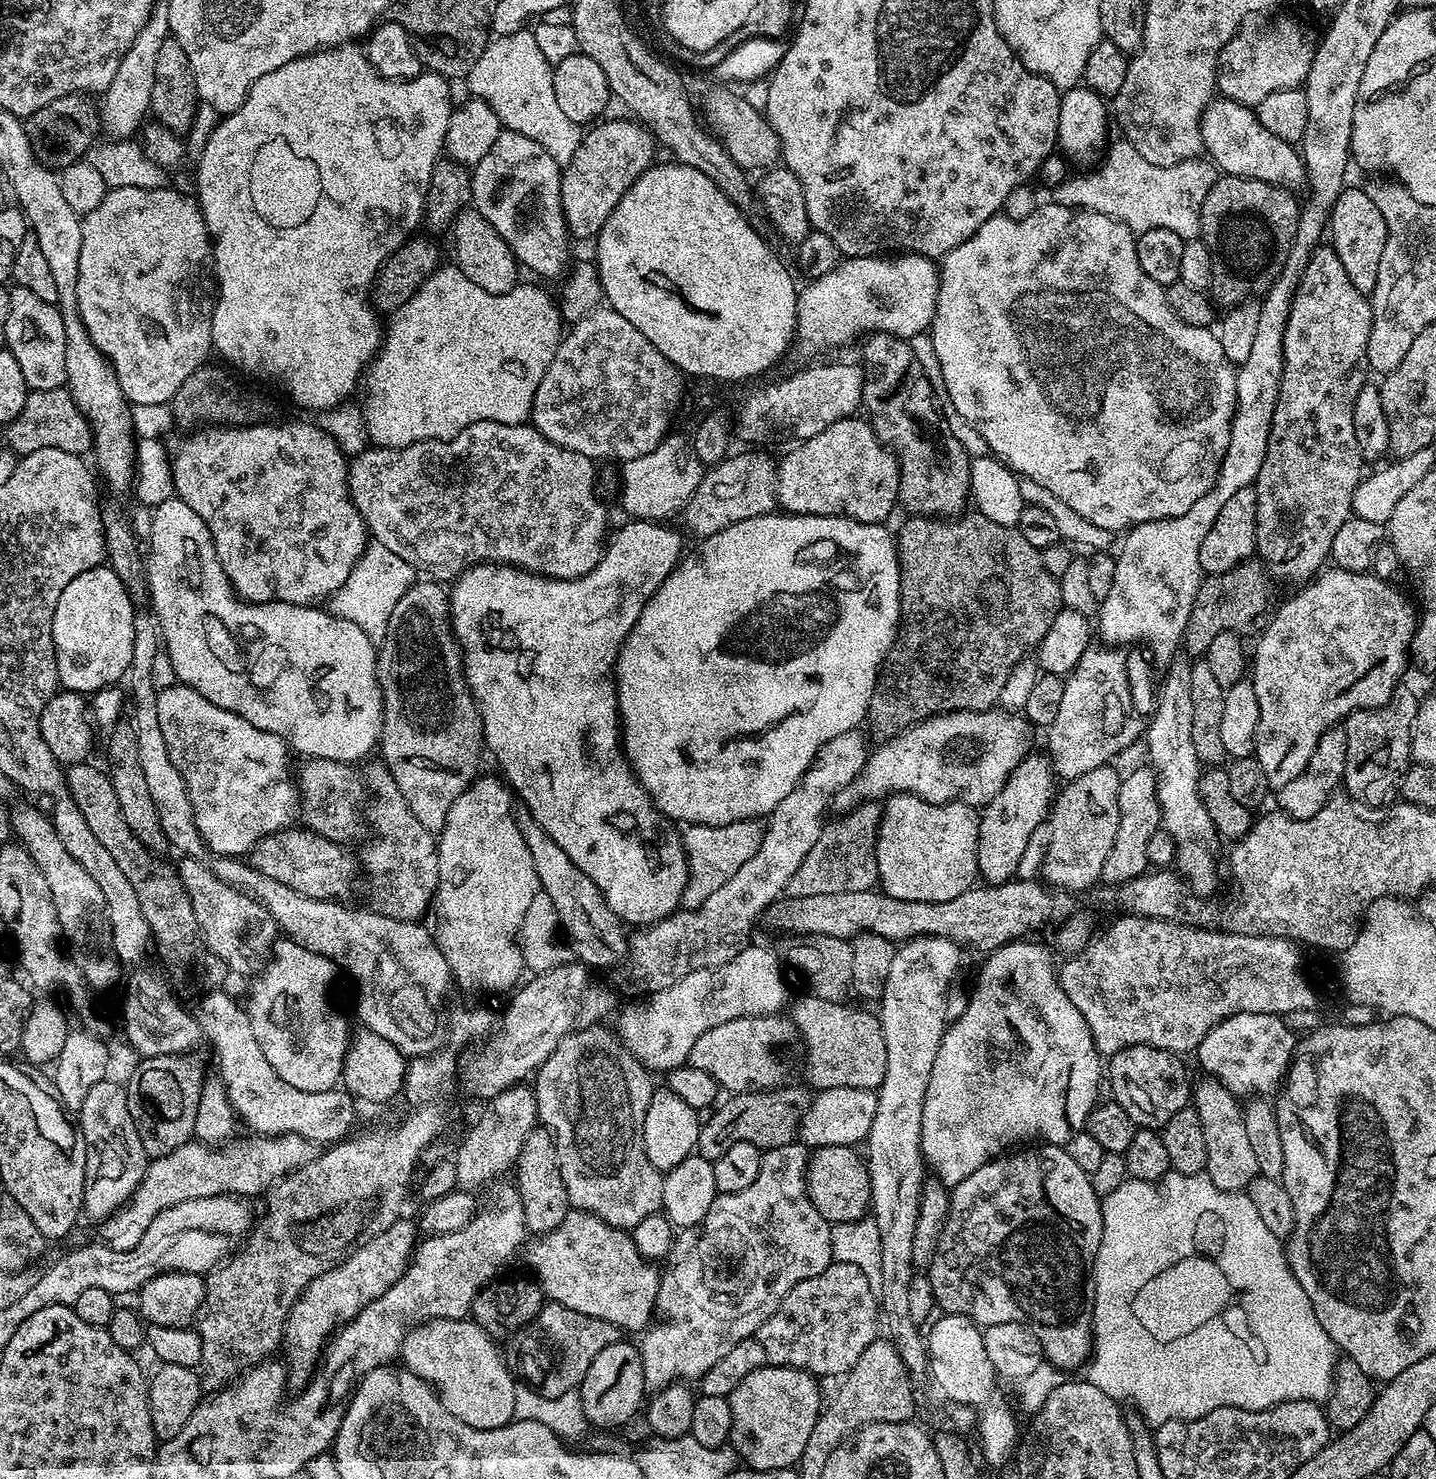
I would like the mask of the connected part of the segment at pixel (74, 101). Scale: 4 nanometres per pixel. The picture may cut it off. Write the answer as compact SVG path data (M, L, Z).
M88 94L63 96L42 106L42 110L38 110L23 121L33 154L41 164L52 170L63 170L68 165L77 163L85 152L97 143L102 129L97 105L94 100L92 104L92 100L93 97Z

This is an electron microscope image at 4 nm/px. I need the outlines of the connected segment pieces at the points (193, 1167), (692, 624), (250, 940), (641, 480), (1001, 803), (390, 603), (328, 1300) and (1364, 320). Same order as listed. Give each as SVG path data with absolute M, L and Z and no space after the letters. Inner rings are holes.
M291 1132L285 1136L252 1134L249 1137L249 1140L233 1139L230 1144L232 1152L220 1152L224 1150L217 1150L215 1147L203 1142L189 1142L178 1146L178 1150L174 1150L170 1154L155 1157L149 1163L148 1169L144 1171L142 1182L136 1187L136 1191L132 1193L131 1200L127 1201L119 1211L103 1221L102 1227L104 1227L105 1236L103 1236L103 1239L119 1252L125 1252L134 1246L138 1246L138 1238L142 1238L142 1234L146 1234L150 1222L154 1222L154 1218L158 1218L158 1214L162 1214L162 1210L166 1210L170 1206L178 1206L182 1202L194 1198L226 1196L229 1194L237 1198L249 1198L248 1196L256 1196L259 1192L260 1195L267 1193L268 1189L277 1180L281 1180L289 1172L306 1166L318 1155L317 1145L306 1138L302 1138L296 1132Z
M769 514L767 516L755 516L746 518L742 522L734 522L734 526L726 526L726 530L718 530L718 534L703 537L699 541L696 552L689 551L681 559L674 569L662 582L662 586L656 593L644 602L642 614L630 630L630 634L624 639L624 645L620 648L620 653L614 665L614 675L616 678L616 701L620 711L620 726L622 729L622 751L632 766L632 773L640 781L640 785L645 788L656 804L656 809L669 820L690 824L709 824L718 826L719 824L729 824L739 820L756 820L767 817L786 794L795 790L796 785L804 779L804 771L812 764L812 759L818 754L818 750L832 738L838 738L838 734L859 729L865 723L868 715L868 703L870 694L876 685L876 675L880 672L876 664L880 664L880 656L884 656L884 648L888 648L888 640L892 640L892 624L896 624L896 586L899 581L896 579L896 556L892 553L896 550L896 541L893 533L887 532L884 524L863 524L857 520L851 520L845 516L793 516L791 514Z
M189 858L180 861L182 862L178 864L178 871L182 886L186 886L190 906L194 906L196 927L208 949L219 957L225 952L232 952L236 958L243 952L248 956L267 957L278 939L274 917L254 897L238 888L230 887L222 878L216 876L207 863Z
M675 434L669 435L650 454L623 461L624 473L620 476L620 500L629 517L638 520L663 521L681 511L696 493L706 468L692 451L691 443Z
M1032 754L1012 773L1012 777L1004 783L1002 790L998 790L998 794L994 794L992 801L983 805L982 811L979 813L980 825L978 826L978 876L985 885L1005 884L1017 875L1019 863L1022 854L1025 853L1030 836L1041 823L1049 819L1057 788L1058 780L1054 775L1051 759L1044 754L1041 756Z
M372 542L364 549L362 558L350 570L350 578L337 592L327 601L327 611L332 615L342 618L346 622L354 622L354 626L362 629L362 634L366 634L373 642L382 642L386 638L386 630L390 626L390 614L394 614L394 606L398 606L398 598L406 594L406 590L414 583L414 569L410 567L398 554L386 550L386 546Z
M407 1218L394 1221L382 1234L370 1238L370 1242L360 1244L338 1266L318 1274L314 1282L306 1286L304 1293L296 1299L282 1328L282 1341L286 1348L286 1367L293 1381L307 1381L313 1375L312 1367L317 1367L326 1345L341 1326L355 1316L374 1298L386 1294L394 1282L402 1278L414 1256L418 1244L418 1228Z
M1331 246L1314 250L1290 306L1284 335L1284 370L1278 402L1270 426L1270 438L1256 489L1256 552L1273 581L1303 585L1329 563L1334 534L1352 516L1354 490L1366 467L1354 438L1354 402L1370 380L1368 343L1372 329L1372 302L1359 292L1346 274L1346 266Z

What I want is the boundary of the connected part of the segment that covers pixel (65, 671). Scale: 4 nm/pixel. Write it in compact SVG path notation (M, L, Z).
M110 566L86 570L62 590L52 619L56 678L61 689L95 694L125 679L134 650L134 620L138 613L132 603L128 587Z

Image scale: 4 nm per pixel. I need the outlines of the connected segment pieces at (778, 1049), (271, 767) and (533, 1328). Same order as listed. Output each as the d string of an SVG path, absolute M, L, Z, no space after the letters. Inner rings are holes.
M784 1014L767 1016L743 1016L730 1022L722 1022L722 1026L714 1026L714 1030L706 1030L698 1042L694 1042L694 1050L690 1050L688 1064L698 1070L706 1070L710 1078L716 1080L725 1093L763 1092L775 1090L785 1083L788 1068L784 1065L784 1048L788 1048L798 1040L796 1025Z
M179 682L171 688L159 689L156 713L166 750L169 751L174 767L181 772L186 787L194 786L194 790L188 790L189 800L193 806L193 822L198 830L204 828L200 834L222 836L224 830L224 838L218 838L216 856L243 857L251 853L263 836L283 832L293 823L292 819L297 819L298 788L291 779L288 781L290 749L282 738L258 730L258 726L250 726L246 718L230 710L222 710L222 706L214 706L214 702L202 698L198 690L188 688ZM196 756L198 772L194 774L196 780L192 780L192 774L188 774L188 770L196 766Z
M545 1303L539 1317L532 1321L526 1328L521 1328L515 1333L516 1340L516 1360L520 1363L519 1375L525 1376L527 1383L531 1387L539 1390L544 1396L561 1396L567 1392L574 1392L579 1389L580 1384L586 1378L586 1370L590 1370L590 1362L606 1346L621 1343L622 1330L614 1322L606 1322L602 1318L590 1318L586 1314L578 1314L578 1310L570 1310L561 1304Z

